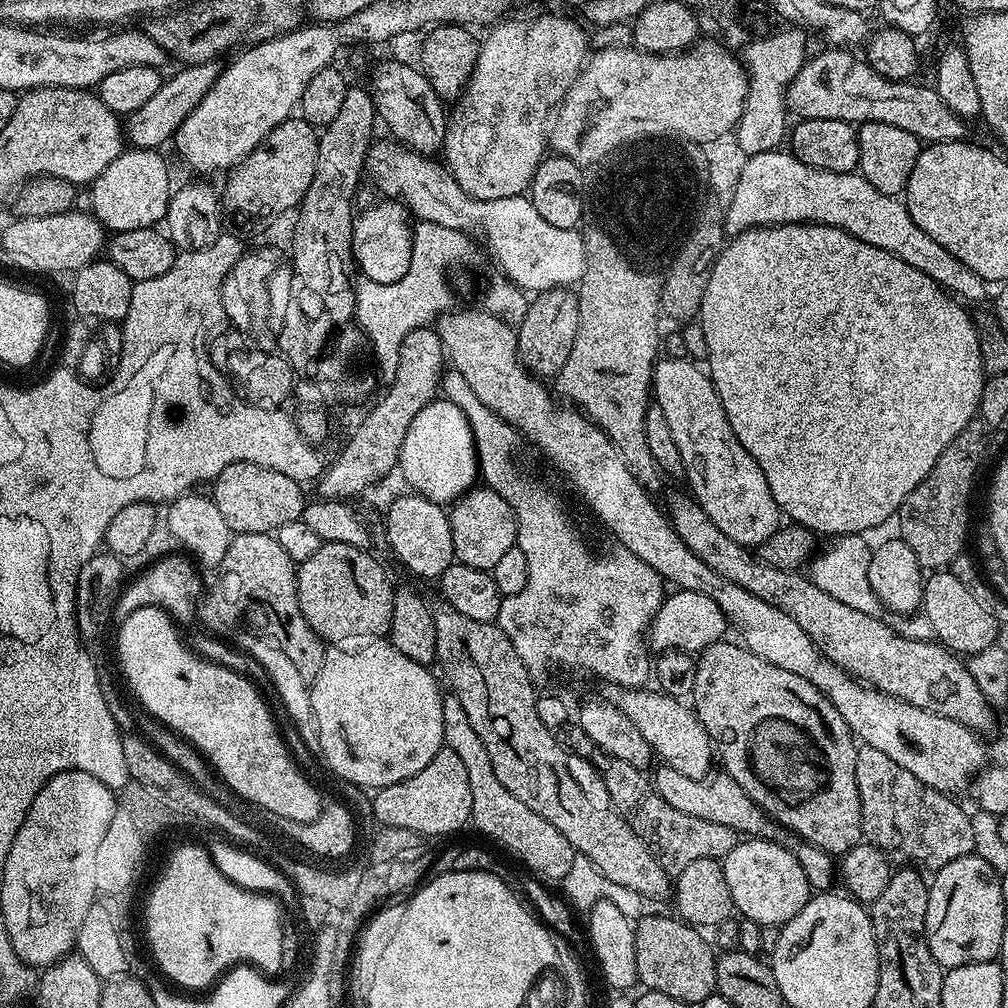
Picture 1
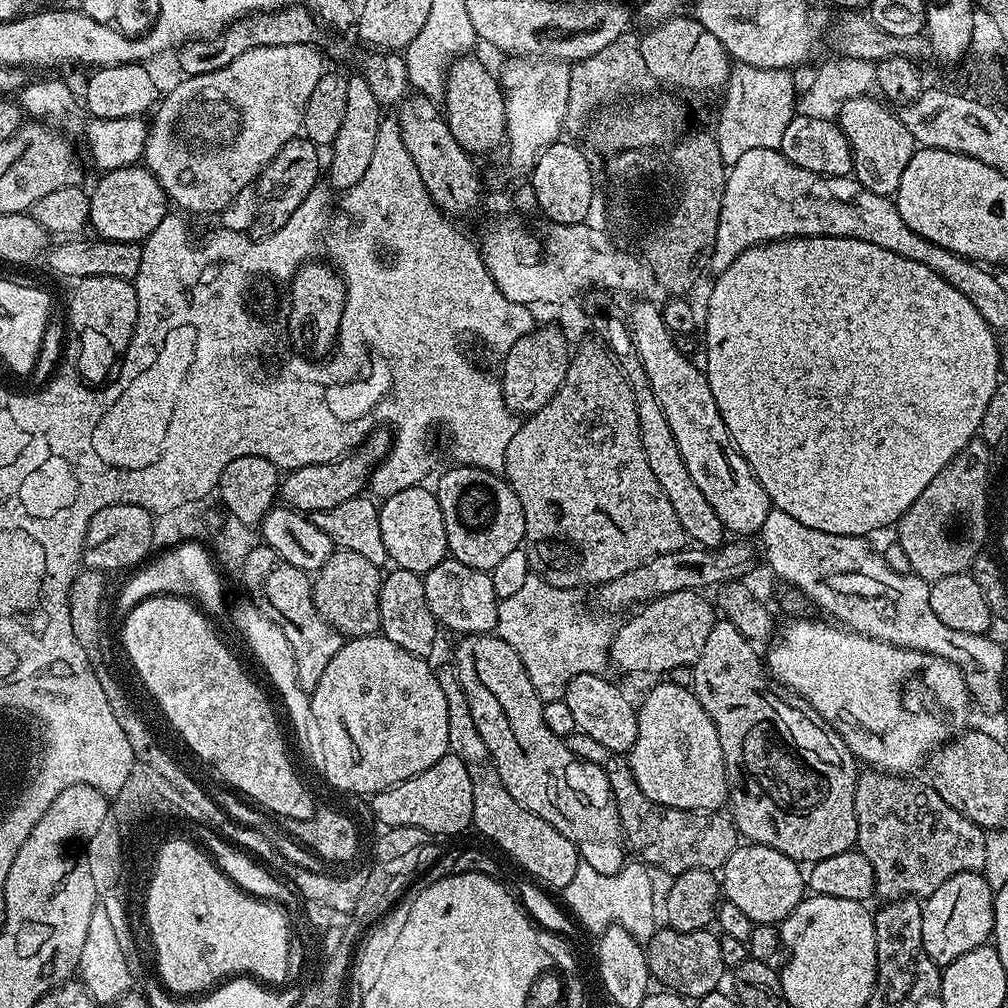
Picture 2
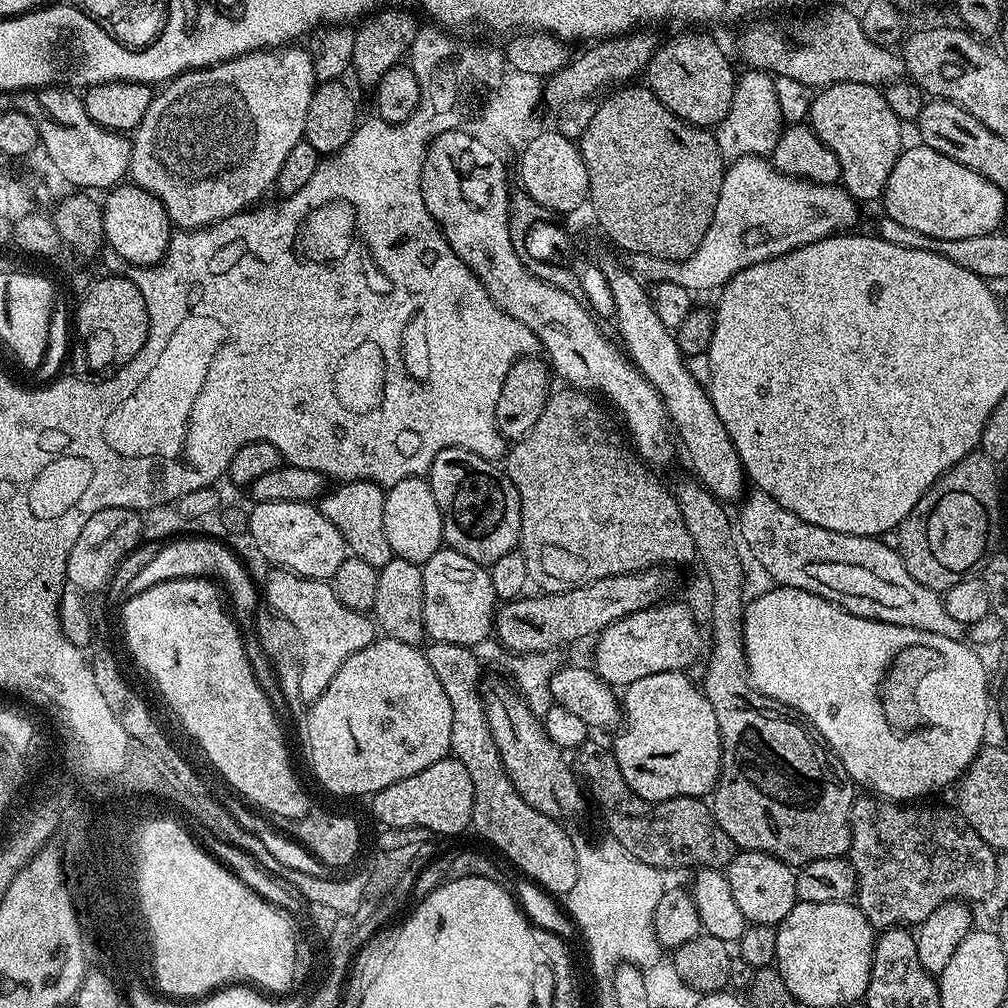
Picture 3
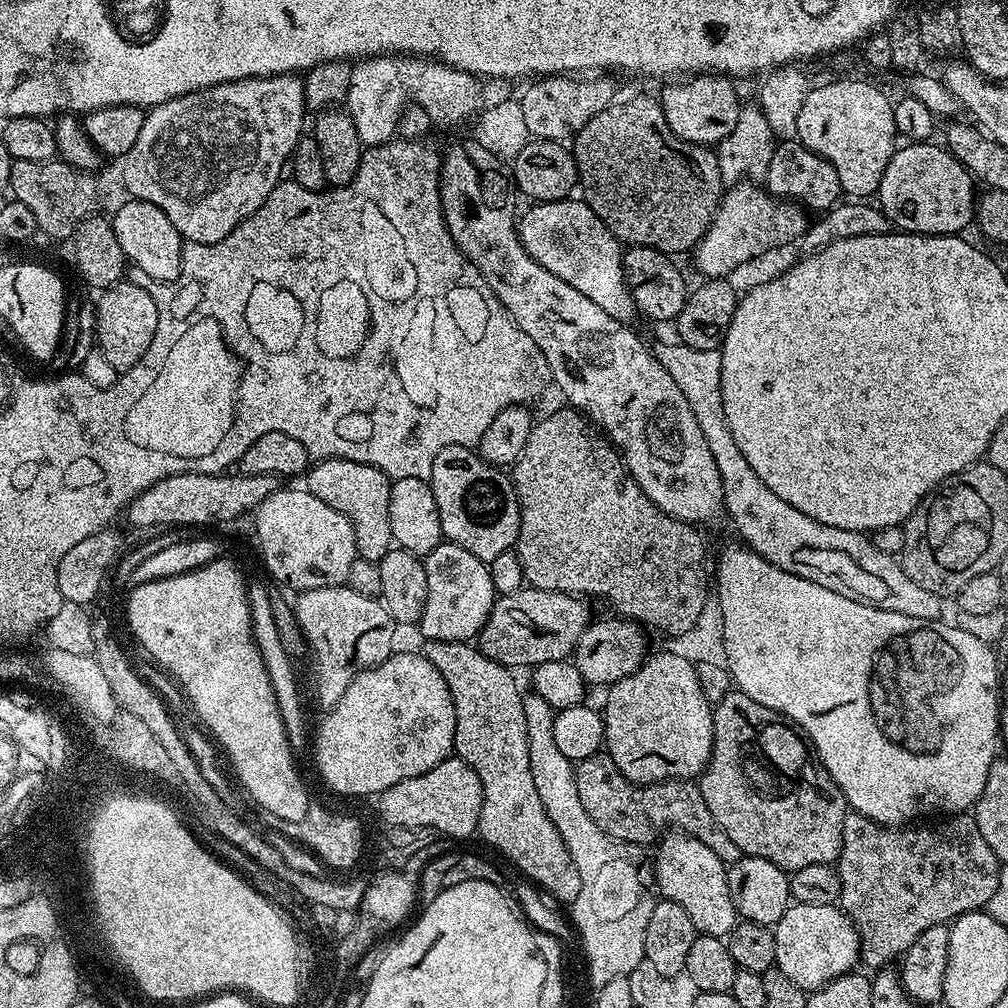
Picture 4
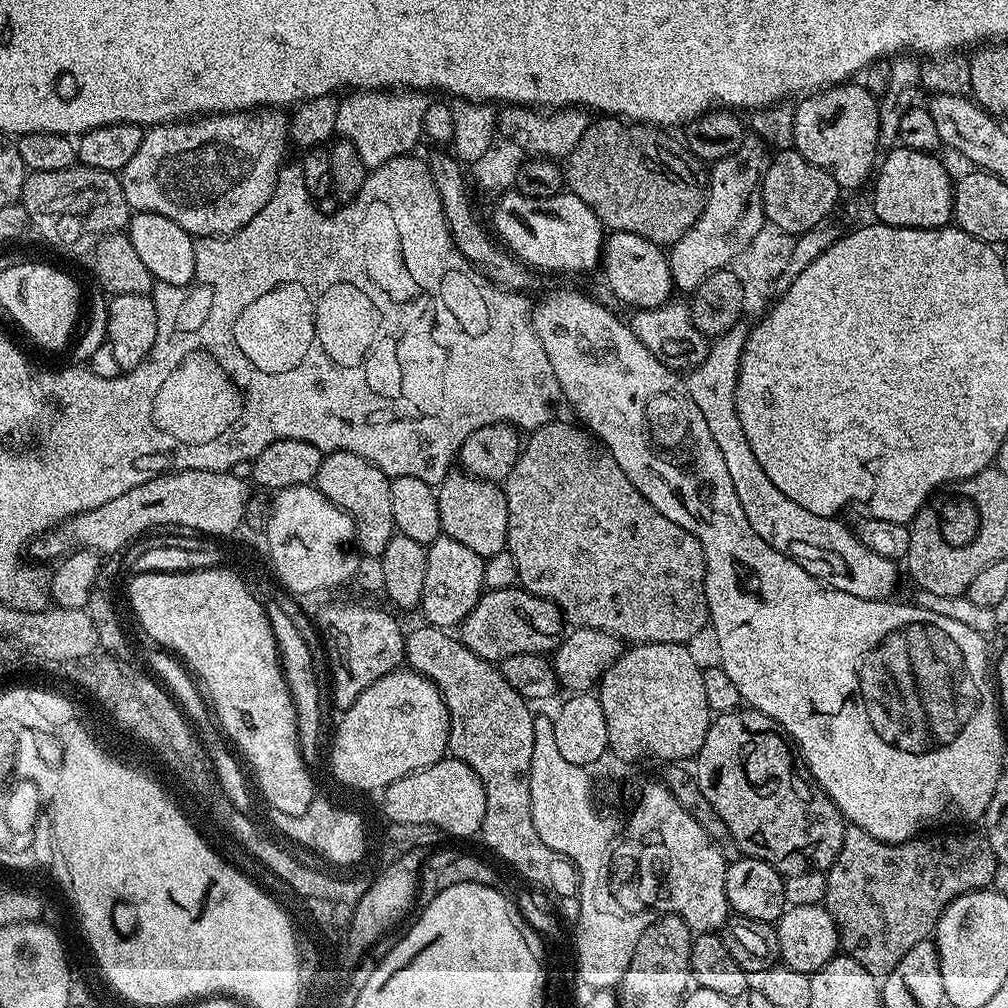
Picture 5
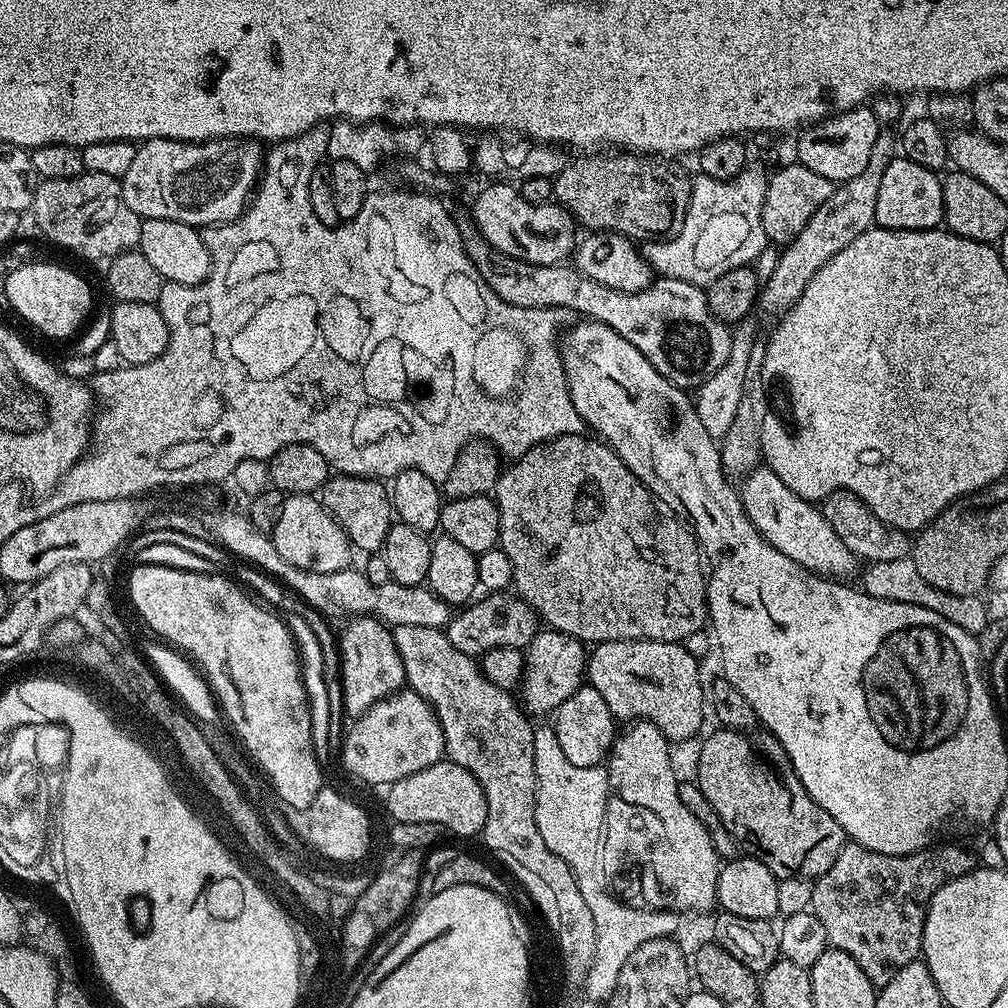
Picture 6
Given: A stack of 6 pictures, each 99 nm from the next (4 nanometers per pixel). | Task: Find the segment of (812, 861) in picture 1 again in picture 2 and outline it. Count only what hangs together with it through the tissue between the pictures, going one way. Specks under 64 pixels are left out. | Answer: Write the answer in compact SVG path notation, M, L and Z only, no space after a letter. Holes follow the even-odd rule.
M671 682L654 685L645 694L644 701L639 701L636 721L638 738L634 738L634 746L626 753L626 759L628 768L634 774L634 782L638 782L638 790L642 790L642 794L646 794L650 802L658 802L667 808L695 812L718 812L728 804L728 771L724 768L718 730L710 714L702 710L702 702L698 702L691 688L683 688Z

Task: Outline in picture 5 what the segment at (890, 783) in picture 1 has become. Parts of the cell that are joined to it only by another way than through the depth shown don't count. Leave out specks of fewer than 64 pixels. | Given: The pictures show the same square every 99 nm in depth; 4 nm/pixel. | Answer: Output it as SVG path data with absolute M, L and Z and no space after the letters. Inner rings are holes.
M845 827L844 837L842 838L842 850L838 850L838 858L826 870L828 885L826 886L823 903L823 907L827 908L828 913L831 914L836 923L843 955L854 958L854 962L858 962L858 966L870 970L870 974L874 974L877 978L888 976L890 970L894 970L894 966L898 966L898 962L902 962L902 957L917 942L929 939L935 933L938 918L942 914L942 910L946 910L946 906L950 901L967 892L977 892L980 888L989 887L993 883L995 870L998 865L996 855L983 835L975 836L974 833L968 831L972 830L960 830L957 836L928 836L929 834L924 834L915 840L907 840L901 844L887 844L878 838L874 838L865 828Z

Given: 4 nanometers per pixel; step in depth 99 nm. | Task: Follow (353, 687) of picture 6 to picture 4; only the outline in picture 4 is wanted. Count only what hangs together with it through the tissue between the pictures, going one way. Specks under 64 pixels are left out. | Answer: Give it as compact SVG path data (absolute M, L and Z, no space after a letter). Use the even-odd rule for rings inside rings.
M347 586L297 591L295 596L294 617L310 649L310 656L312 652L316 659L316 700L321 709L327 710L346 694L346 686L350 686L359 672L381 664L392 655L398 625L379 599L358 594Z

